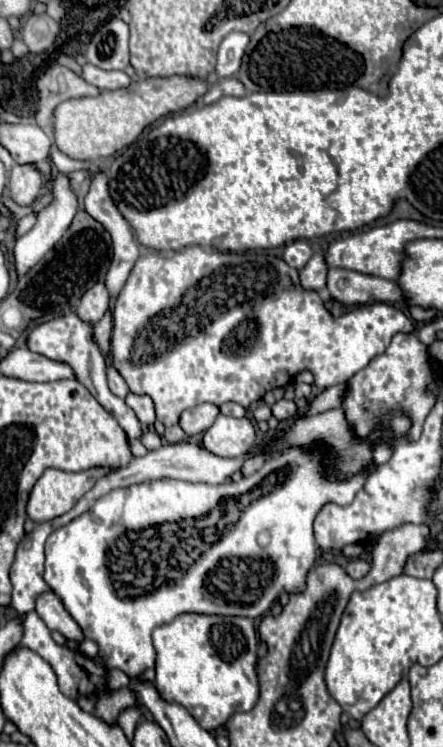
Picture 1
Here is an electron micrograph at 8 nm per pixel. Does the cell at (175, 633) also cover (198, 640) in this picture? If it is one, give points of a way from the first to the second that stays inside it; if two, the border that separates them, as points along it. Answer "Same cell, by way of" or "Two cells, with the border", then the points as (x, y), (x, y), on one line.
Same cell, by way of (190, 636)

